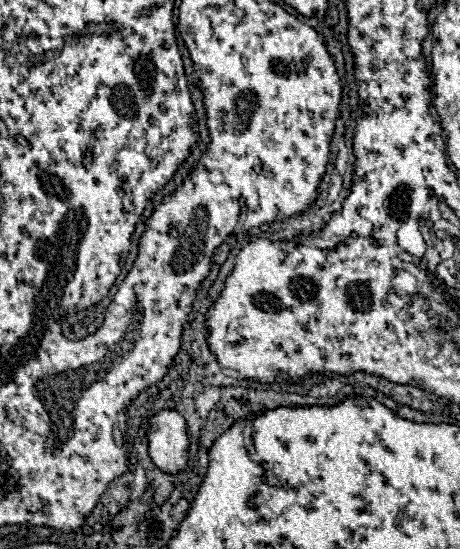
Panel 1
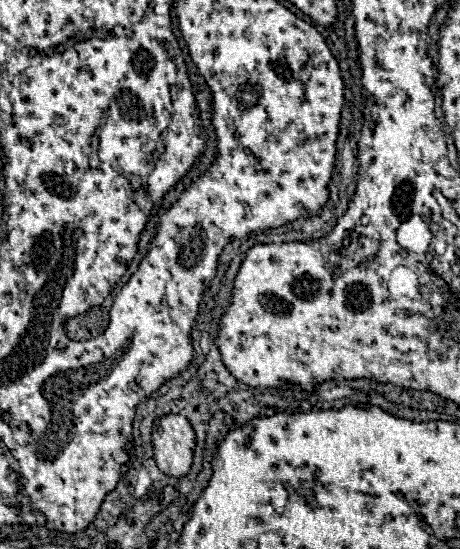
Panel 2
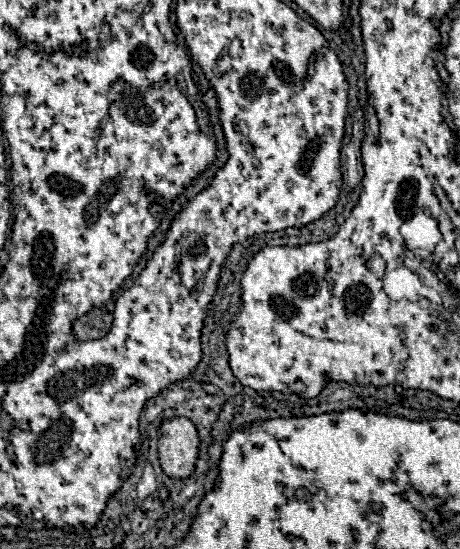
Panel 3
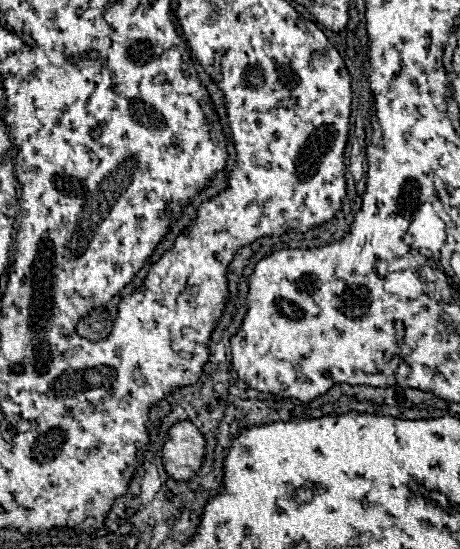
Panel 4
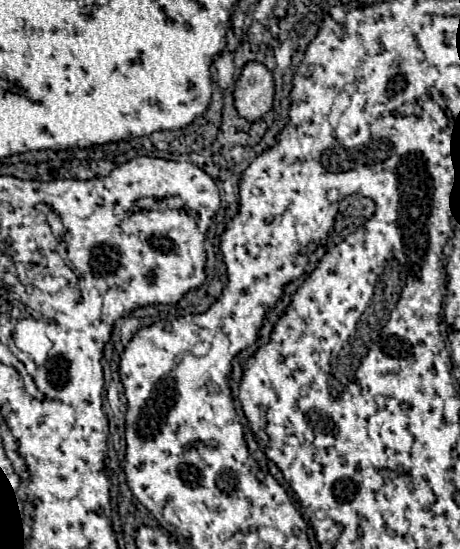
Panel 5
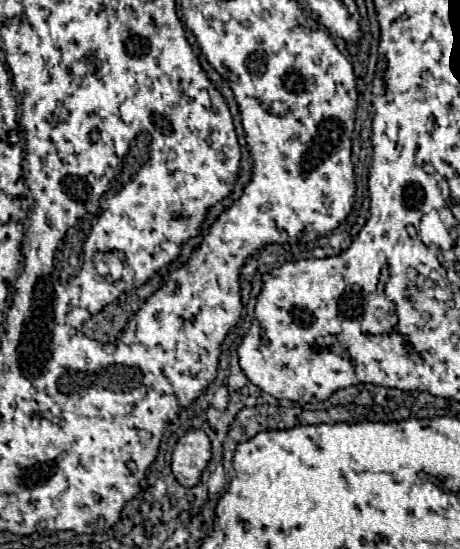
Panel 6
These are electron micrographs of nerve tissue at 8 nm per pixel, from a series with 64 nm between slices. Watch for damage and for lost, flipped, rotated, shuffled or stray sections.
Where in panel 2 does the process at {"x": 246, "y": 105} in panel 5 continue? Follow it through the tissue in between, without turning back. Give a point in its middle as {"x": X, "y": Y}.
{"x": 173, "y": 439}

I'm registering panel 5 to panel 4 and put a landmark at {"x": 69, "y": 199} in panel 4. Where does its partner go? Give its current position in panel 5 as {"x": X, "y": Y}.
{"x": 398, "y": 333}

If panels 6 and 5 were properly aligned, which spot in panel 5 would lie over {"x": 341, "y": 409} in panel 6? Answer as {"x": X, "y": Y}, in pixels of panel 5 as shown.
{"x": 106, "y": 152}

